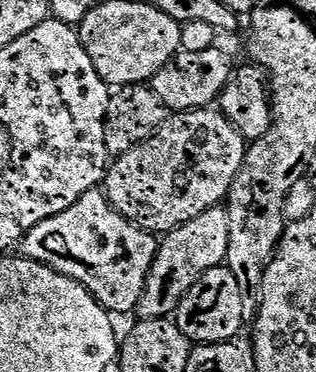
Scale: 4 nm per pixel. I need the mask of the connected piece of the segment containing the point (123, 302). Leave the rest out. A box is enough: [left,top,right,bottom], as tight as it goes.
[20,188,160,314]

